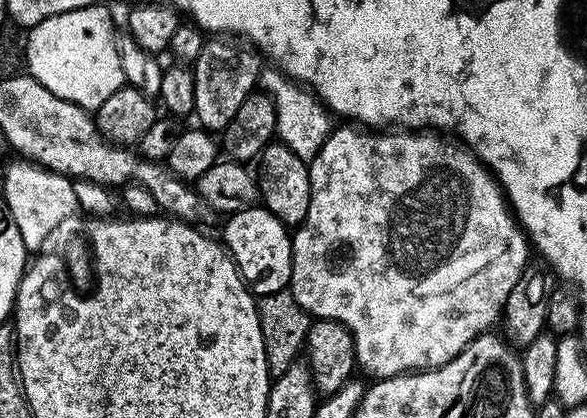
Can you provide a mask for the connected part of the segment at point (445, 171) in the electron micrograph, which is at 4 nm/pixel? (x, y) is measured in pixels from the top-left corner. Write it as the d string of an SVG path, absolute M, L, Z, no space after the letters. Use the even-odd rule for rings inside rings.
M366 127L346 128L350 129L335 128L333 132L331 132L329 139L324 143L324 147L320 147L320 151L314 156L314 160L309 162L312 199L308 203L308 215L304 219L304 223L297 226L292 233L290 243L290 250L292 251L292 271L290 272L290 284L288 286L290 294L294 296L296 303L300 303L300 307L304 307L310 312L311 318L324 321L338 321L349 331L354 340L354 360L357 368L361 370L361 372L363 369L364 372L371 373L371 378L381 379L383 377L395 377L401 373L413 373L424 369L435 369L444 363L448 363L456 355L460 355L460 351L464 351L464 347L468 347L468 343L472 343L476 340L481 333L491 332L491 330L495 328L494 324L499 324L502 310L506 307L508 291L512 291L512 287L516 287L516 279L520 279L520 275L525 271L528 264L528 258L526 258L528 238L526 234L522 232L522 227L518 224L507 202L506 194L502 192L502 186L499 185L494 174L486 168L484 162L474 154L470 146L463 145L461 141L451 139L449 136L439 135L434 131L371 131Z

